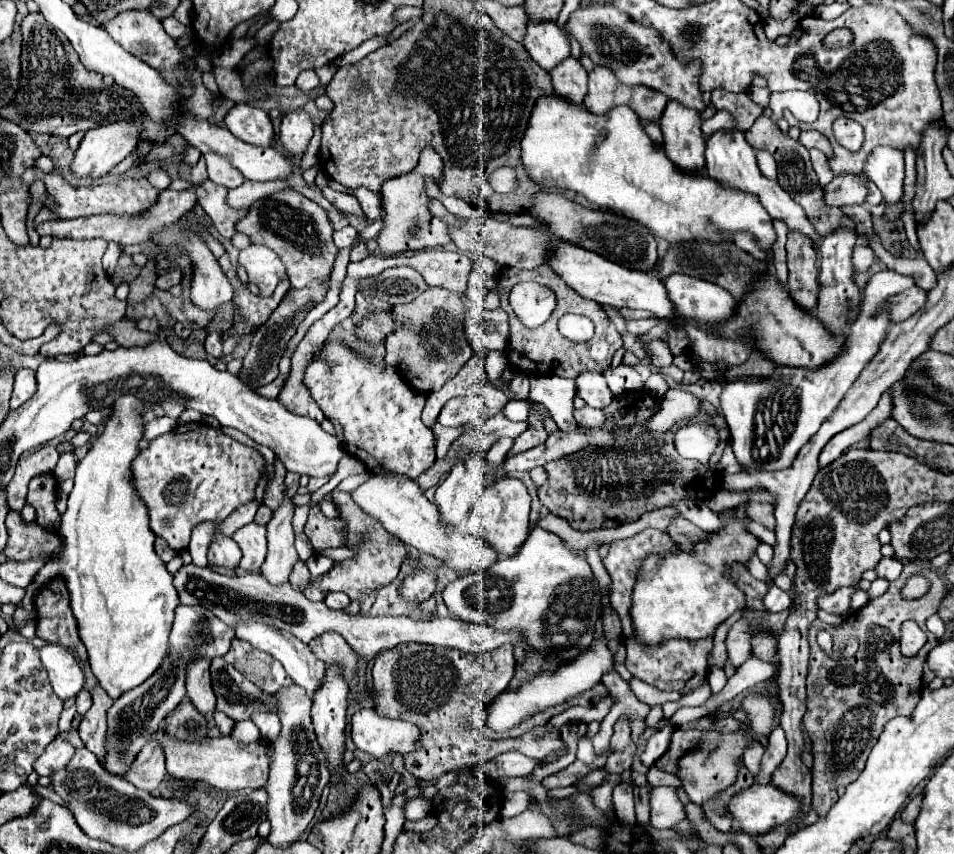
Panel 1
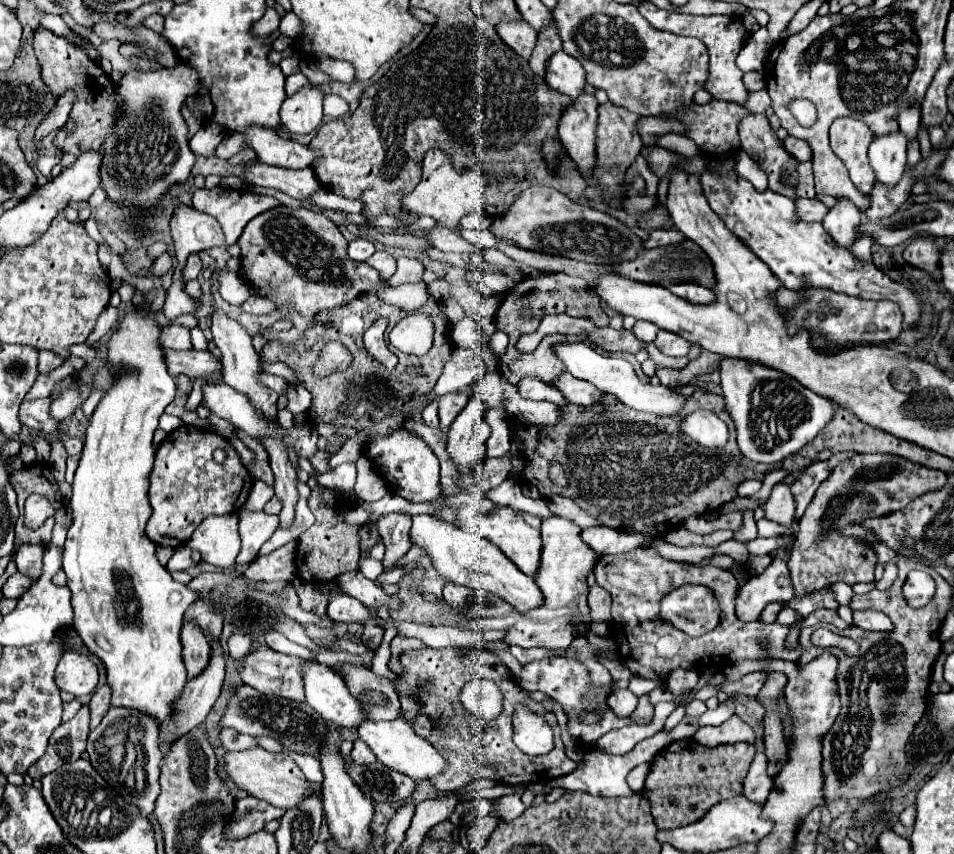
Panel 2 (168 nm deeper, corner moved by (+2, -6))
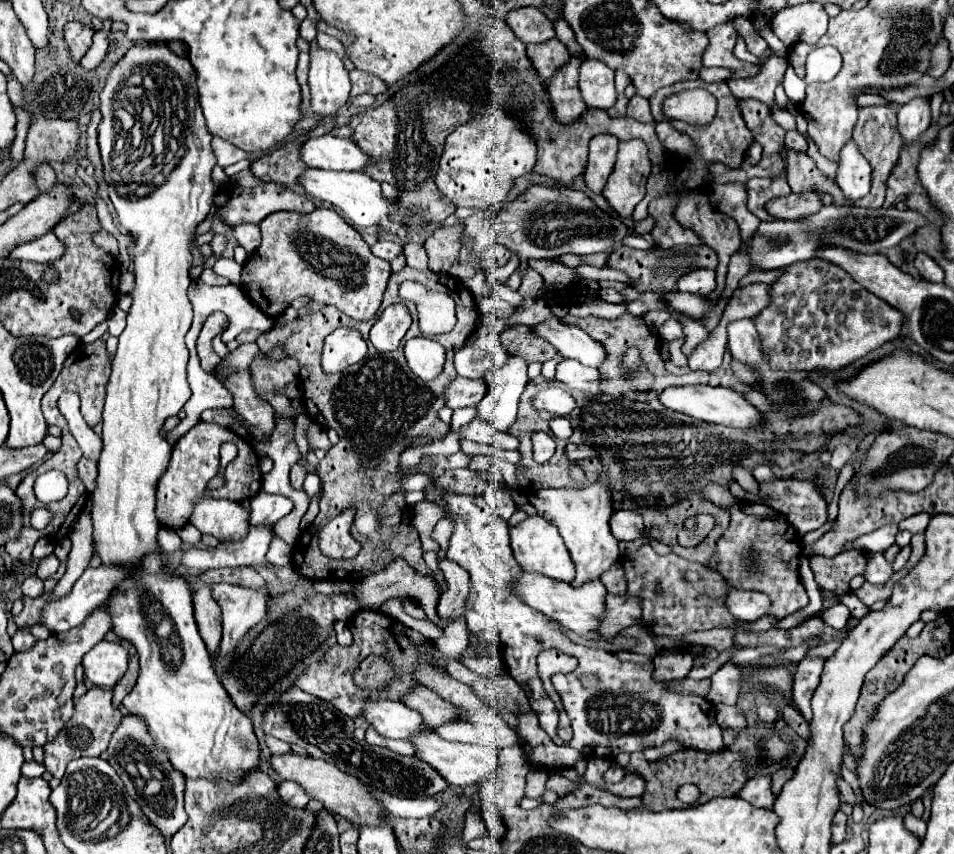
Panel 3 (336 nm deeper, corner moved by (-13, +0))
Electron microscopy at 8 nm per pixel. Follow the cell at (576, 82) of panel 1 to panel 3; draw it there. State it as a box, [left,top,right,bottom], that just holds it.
[583,134,619,194]

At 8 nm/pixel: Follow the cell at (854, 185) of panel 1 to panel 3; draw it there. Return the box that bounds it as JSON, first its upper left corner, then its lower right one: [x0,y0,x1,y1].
[767,192,823,220]

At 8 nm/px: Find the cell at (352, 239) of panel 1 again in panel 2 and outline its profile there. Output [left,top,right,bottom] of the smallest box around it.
[348,238,374,262]

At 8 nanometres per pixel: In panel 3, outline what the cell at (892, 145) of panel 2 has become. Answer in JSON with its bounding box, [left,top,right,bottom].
[899,98,931,146]

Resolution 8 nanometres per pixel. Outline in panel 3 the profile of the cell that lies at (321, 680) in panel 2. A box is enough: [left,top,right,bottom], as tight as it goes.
[363,702,431,738]

